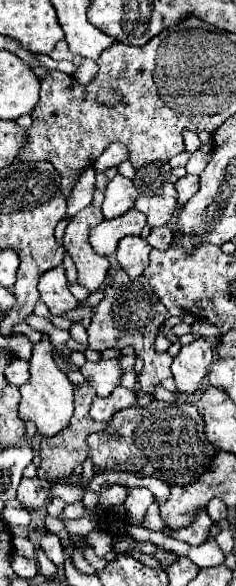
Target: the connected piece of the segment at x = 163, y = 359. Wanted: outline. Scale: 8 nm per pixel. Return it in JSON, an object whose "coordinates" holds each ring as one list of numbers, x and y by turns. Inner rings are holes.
{"coordinates":[[117,270,113,274,113,282,105,288,105,298,101,300,99,306,95,306,95,314,91,318,91,324,87,328,89,334,89,348,91,350,107,350,107,348,125,348,125,346,133,346,137,356,145,360,145,368,141,372,141,380,139,380,139,390,145,394,153,394,155,386,165,380,171,378,171,362,173,358,167,352,157,352,155,350,155,338,159,332,159,326,165,322,167,318,167,308,159,302,159,298,155,298,151,286,147,284,145,276,139,276,135,280,131,280,125,270]]}

